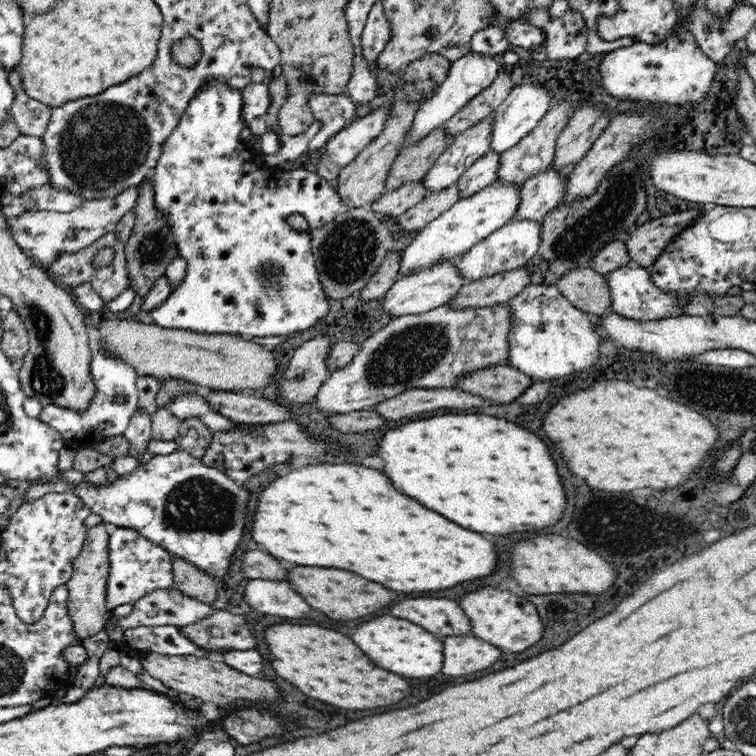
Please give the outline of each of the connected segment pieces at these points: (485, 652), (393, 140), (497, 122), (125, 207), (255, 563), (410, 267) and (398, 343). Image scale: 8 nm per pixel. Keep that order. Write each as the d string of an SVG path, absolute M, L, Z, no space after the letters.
M444 636L442 672L448 676L464 676L492 666L500 658L500 650L474 636Z
M426 52L418 60L412 60L404 68L402 87L397 90L394 96L394 102L391 104L391 117L383 128L384 132L356 155L354 161L339 170L335 188L346 210L369 207L372 202L375 202L384 194L390 168L401 151L401 145L404 143L407 133L410 131L416 110L421 104L424 104L426 99L432 98L432 95L440 88L444 79L448 76L450 65L451 61L444 56L434 52Z
M530 83L514 86L506 100L499 104L492 114L490 152L501 156L506 150L514 148L520 140L533 132L549 110L550 100L552 100L552 95L541 85Z
M137 187L120 193L104 199L86 199L83 206L68 213L27 210L21 216L6 216L6 225L8 225L8 231L12 233L12 239L18 243L24 254L37 266L48 269L63 254L74 254L90 246L105 234L115 232L122 216L135 208L139 194Z
M252 550L242 556L242 572L246 572L248 579L284 580L286 578L286 568L282 568L282 562L274 560L270 554L264 554L260 550Z
M495 180L483 191L474 193L474 196L459 199L439 218L431 220L423 229L419 229L412 241L400 251L399 279L420 274L442 261L457 260L477 242L508 223L519 206L519 188L514 185L502 185L500 181Z
M448 305L433 308L421 315L404 315L392 320L379 332L367 338L350 364L329 373L314 396L318 411L348 413L374 407L375 404L402 394L410 388L451 388L458 376L466 376L472 370L486 366L506 364L508 352L508 330L510 330L510 309L508 305L469 309L452 309Z

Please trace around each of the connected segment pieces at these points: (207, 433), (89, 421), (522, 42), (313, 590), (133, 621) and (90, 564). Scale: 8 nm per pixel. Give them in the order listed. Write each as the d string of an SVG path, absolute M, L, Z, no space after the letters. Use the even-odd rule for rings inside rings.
M191 417L181 422L178 434L174 438L178 450L189 452L192 456L200 459L204 456L206 448L212 440L211 428L198 417Z
M92 341L92 355L90 356L90 375L94 381L94 396L90 404L80 412L71 408L64 408L56 404L42 406L37 420L52 427L62 435L66 447L79 450L91 448L94 444L110 437L122 435L130 423L131 417L138 407L138 389L136 369L128 364L121 356L113 356L113 352L106 352L99 346L99 341ZM122 396L123 402L117 402L116 397Z
M496 10L486 18L486 21L490 27L502 27L508 44L522 46L533 53L543 48L545 35L540 28L530 22L505 18Z
M292 566L288 568L288 582L292 588L304 596L304 600L314 608L320 610L324 616L334 620L354 620L362 618L366 614L372 614L392 602L390 590L382 588L380 584L374 584L354 572L336 570L336 568L302 568Z
M174 586L156 588L132 602L132 605L129 616L117 617L117 624L123 631L137 627L189 626L214 612L209 604L186 596Z
M102 523L88 529L85 546L73 565L72 576L66 584L68 591L66 609L73 624L76 642L83 642L98 635L102 630L106 630L107 617L110 614L106 606L110 568L109 535Z

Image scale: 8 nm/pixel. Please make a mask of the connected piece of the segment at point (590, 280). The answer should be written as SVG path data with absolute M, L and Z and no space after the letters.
M590 267L575 269L558 279L556 286L576 308L602 316L610 306L610 291L604 278Z

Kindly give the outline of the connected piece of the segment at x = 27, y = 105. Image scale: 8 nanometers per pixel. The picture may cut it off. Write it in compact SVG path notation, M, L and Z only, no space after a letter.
M19 69L9 74L10 84L17 92L11 116L24 135L43 138L51 117L51 108L26 95Z

